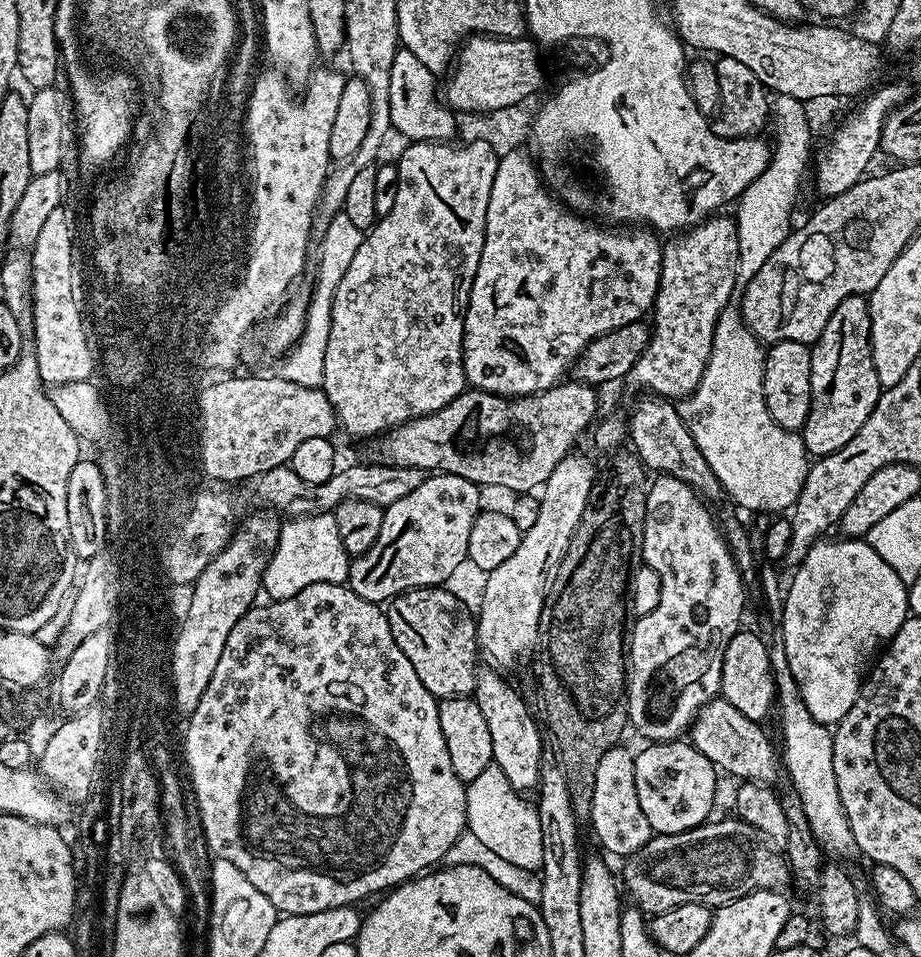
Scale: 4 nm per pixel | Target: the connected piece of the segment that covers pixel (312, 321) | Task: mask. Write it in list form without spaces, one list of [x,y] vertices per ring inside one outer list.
[[[344,211],[338,212],[330,219],[324,232],[319,233],[320,265],[316,268],[316,285],[308,299],[308,313],[305,316],[305,330],[301,338],[293,345],[290,352],[283,357],[284,365],[278,370],[283,380],[294,382],[298,386],[320,388],[324,382],[324,363],[326,362],[326,342],[330,342],[330,314],[334,306],[334,290],[338,290],[338,282],[342,282],[342,274],[346,274],[358,246],[362,246],[365,229],[354,226]]]

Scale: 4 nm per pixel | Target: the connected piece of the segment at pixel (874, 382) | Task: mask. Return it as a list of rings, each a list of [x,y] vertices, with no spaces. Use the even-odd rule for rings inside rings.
[[[863,296],[846,298],[830,314],[826,330],[811,345],[812,365],[810,366],[810,386],[812,401],[810,414],[806,418],[802,435],[809,457],[819,458],[834,454],[846,446],[862,424],[870,417],[881,394],[878,370],[874,368],[872,357],[872,334],[868,301]]]

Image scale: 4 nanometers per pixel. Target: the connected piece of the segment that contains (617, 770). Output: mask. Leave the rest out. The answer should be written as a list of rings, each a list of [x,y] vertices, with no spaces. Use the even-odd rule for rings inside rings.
[[[615,746],[606,750],[598,763],[594,776],[594,794],[590,826],[596,831],[600,844],[608,852],[619,858],[632,856],[654,833],[650,822],[646,822],[646,814],[642,814],[642,806],[638,806],[638,790],[634,786],[634,756],[623,746]]]

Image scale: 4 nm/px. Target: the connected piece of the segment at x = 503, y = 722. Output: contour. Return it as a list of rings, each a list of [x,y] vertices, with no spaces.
[[[487,667],[477,671],[474,699],[478,710],[482,710],[482,718],[486,718],[486,727],[490,729],[492,758],[502,774],[510,778],[510,786],[514,786],[516,792],[528,794],[540,782],[540,761],[546,751],[546,745],[540,741],[542,730],[528,713],[527,702],[500,677],[503,675],[495,667]]]

